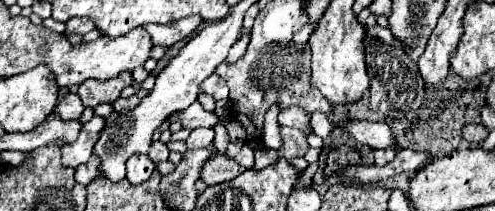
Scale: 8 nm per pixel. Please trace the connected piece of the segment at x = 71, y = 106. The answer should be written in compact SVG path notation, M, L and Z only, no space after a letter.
M68 93L64 99L60 99L60 103L54 109L54 113L62 121L76 121L82 115L82 111L84 111L84 107L82 107L82 101L76 93Z

